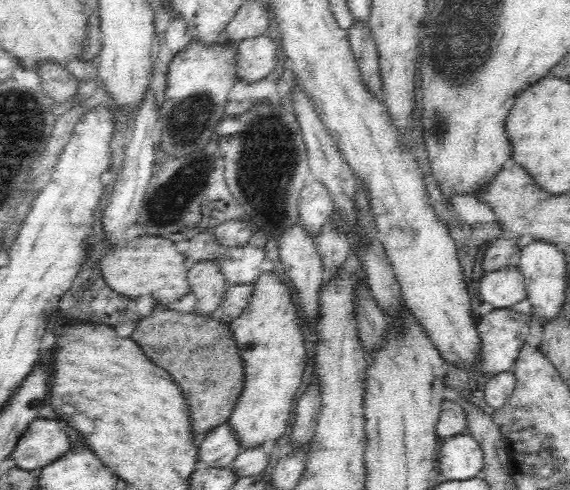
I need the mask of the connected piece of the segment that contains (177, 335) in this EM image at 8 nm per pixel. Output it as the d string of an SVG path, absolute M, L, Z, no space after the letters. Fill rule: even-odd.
M154 309L154 314L146 320L142 320L134 334L130 336L134 342L138 342L138 346L142 346L144 354L152 360L156 360L154 364L162 366L170 376L172 380L178 384L178 388L182 390L186 403L190 408L190 427L192 428L191 434L194 445L197 447L203 442L203 439L216 428L225 424L233 413L236 402L242 393L244 387L244 372L243 361L241 360L240 353L238 353L238 347L236 347L236 341L230 333L229 325L221 323L215 319L205 319L202 315L196 313L176 313L174 309ZM178 354L178 360L176 362L166 362L170 356L176 356Z

